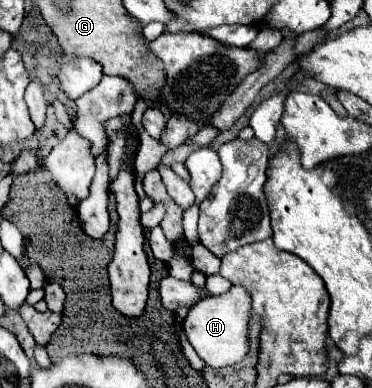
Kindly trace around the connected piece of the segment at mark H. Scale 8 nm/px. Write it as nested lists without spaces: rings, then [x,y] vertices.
[[[231,286],[229,292],[219,296],[207,296],[203,298],[203,302],[195,304],[185,318],[185,332],[191,346],[197,350],[199,358],[205,364],[213,368],[225,368],[241,362],[247,356],[251,348],[249,340],[251,316],[253,316],[251,294],[243,286]]]

